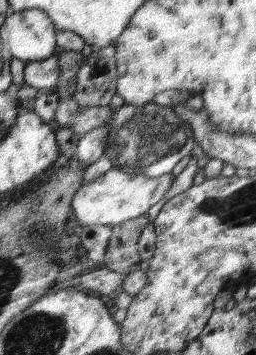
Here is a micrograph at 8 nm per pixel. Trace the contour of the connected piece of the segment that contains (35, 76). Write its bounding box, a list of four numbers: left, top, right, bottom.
[25,56,61,94]

